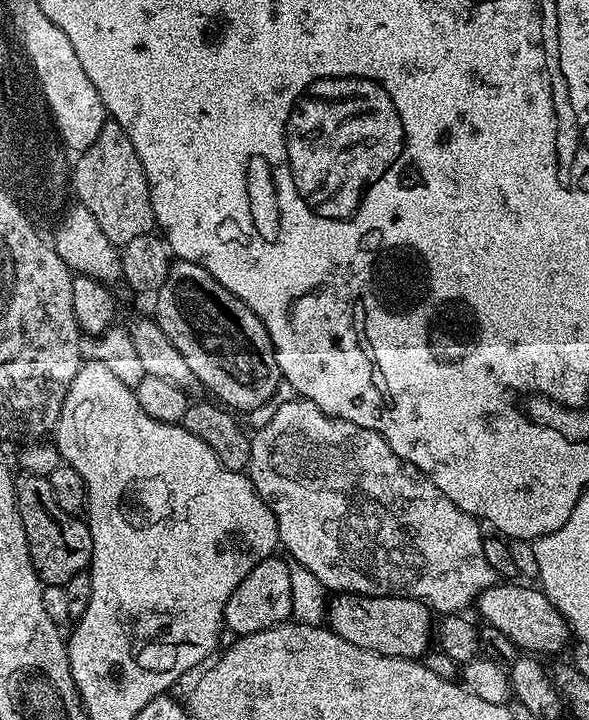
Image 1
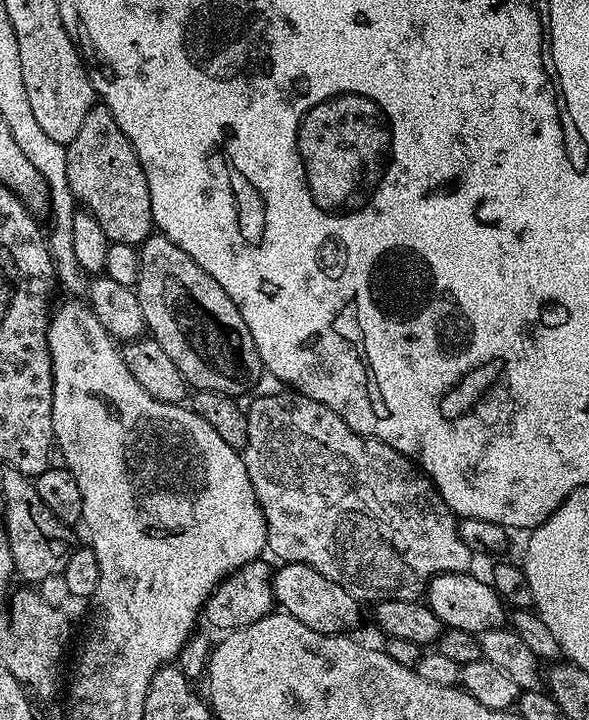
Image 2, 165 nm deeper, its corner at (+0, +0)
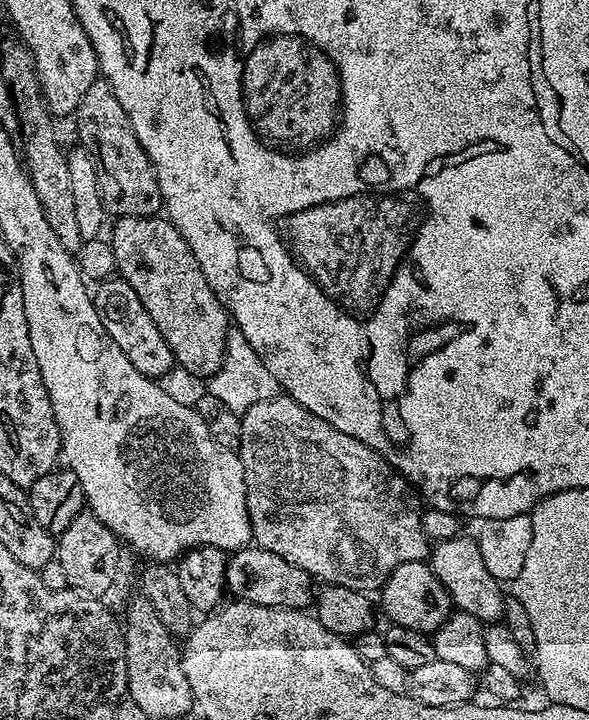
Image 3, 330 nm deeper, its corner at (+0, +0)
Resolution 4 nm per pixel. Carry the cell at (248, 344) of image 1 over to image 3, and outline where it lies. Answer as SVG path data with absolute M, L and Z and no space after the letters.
M121 216L113 224L116 225L112 228L110 243L114 250L116 270L119 279L125 280L130 286L134 286L134 294L138 294L138 299L141 300L142 306L146 306L146 314L150 314L150 318L154 318L154 326L158 326L158 334L162 334L166 346L170 346L173 361L175 361L179 367L181 364L181 366L192 376L211 378L223 364L224 352L226 351L227 344L227 334L230 329L230 317L227 308L225 308L221 300L219 300L214 294L210 282L206 282L206 274L202 274L202 266L198 266L198 258L194 258L194 254L186 242L186 238L182 238L180 231L176 229L175 226L173 226L172 221L167 218L153 218L151 216Z

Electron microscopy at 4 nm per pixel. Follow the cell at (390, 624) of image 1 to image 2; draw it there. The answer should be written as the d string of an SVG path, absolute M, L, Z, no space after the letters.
M281 563L272 573L272 599L289 616L298 618L302 626L318 630L318 634L345 635L360 620L361 601L355 600L338 582L330 582L305 564Z

